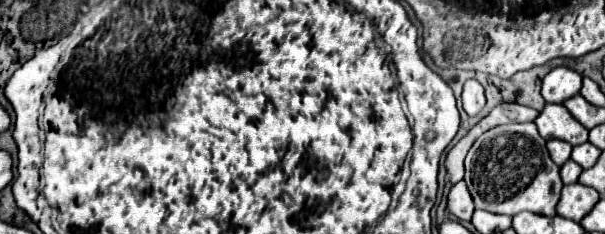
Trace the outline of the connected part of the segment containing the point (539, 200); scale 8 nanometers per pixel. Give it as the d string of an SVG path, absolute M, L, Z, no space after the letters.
M524 122L524 124L504 124L504 126L496 126L488 132L484 132L470 148L468 156L466 156L466 174L464 174L464 182L474 198L476 208L480 210L488 210L492 214L508 214L514 216L518 212L512 210L528 210L534 214L542 214L552 218L556 212L556 204L560 198L560 190L562 190L562 180L558 174L558 166L550 160L550 154L546 150L546 140L540 138L534 122Z

